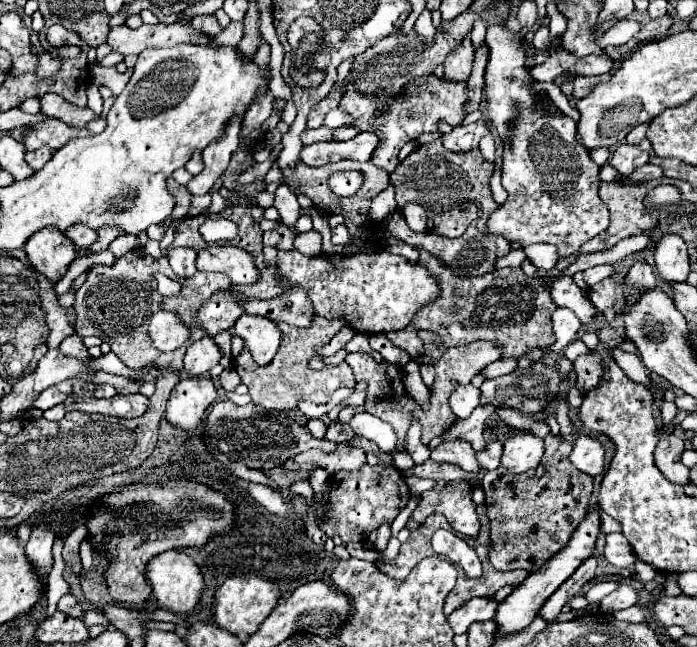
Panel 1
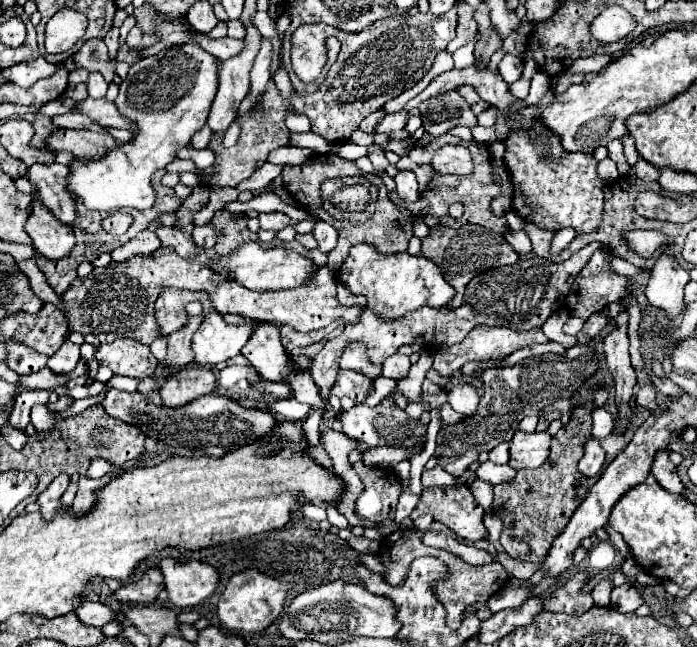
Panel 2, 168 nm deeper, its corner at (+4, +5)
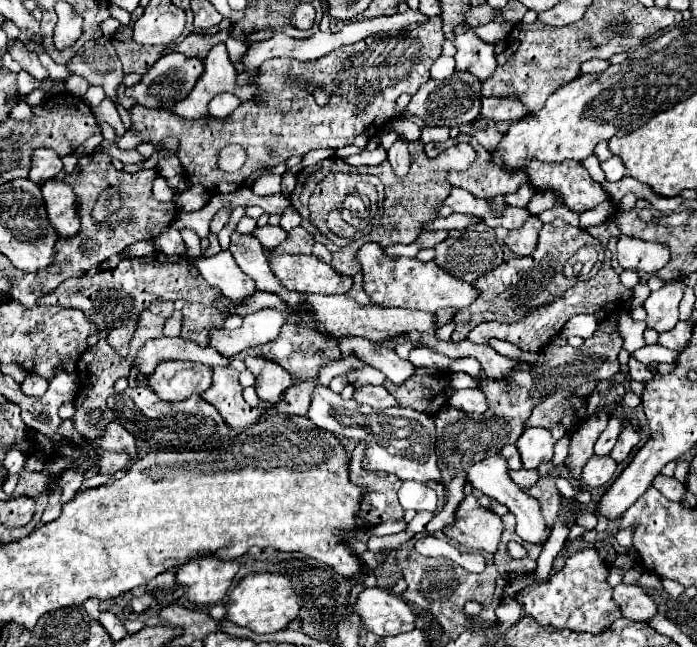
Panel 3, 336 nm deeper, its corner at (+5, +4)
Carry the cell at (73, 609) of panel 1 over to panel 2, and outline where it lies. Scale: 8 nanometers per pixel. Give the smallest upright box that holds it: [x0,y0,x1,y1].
[75,596,115,626]

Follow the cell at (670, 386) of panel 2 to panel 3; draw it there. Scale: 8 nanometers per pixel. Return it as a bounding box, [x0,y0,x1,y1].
[628,355,654,381]

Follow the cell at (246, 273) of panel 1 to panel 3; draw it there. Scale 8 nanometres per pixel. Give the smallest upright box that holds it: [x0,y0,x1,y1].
[270,255,352,295]

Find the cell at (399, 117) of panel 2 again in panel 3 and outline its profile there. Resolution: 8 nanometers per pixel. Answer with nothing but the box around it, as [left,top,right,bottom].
[408,71,482,127]

